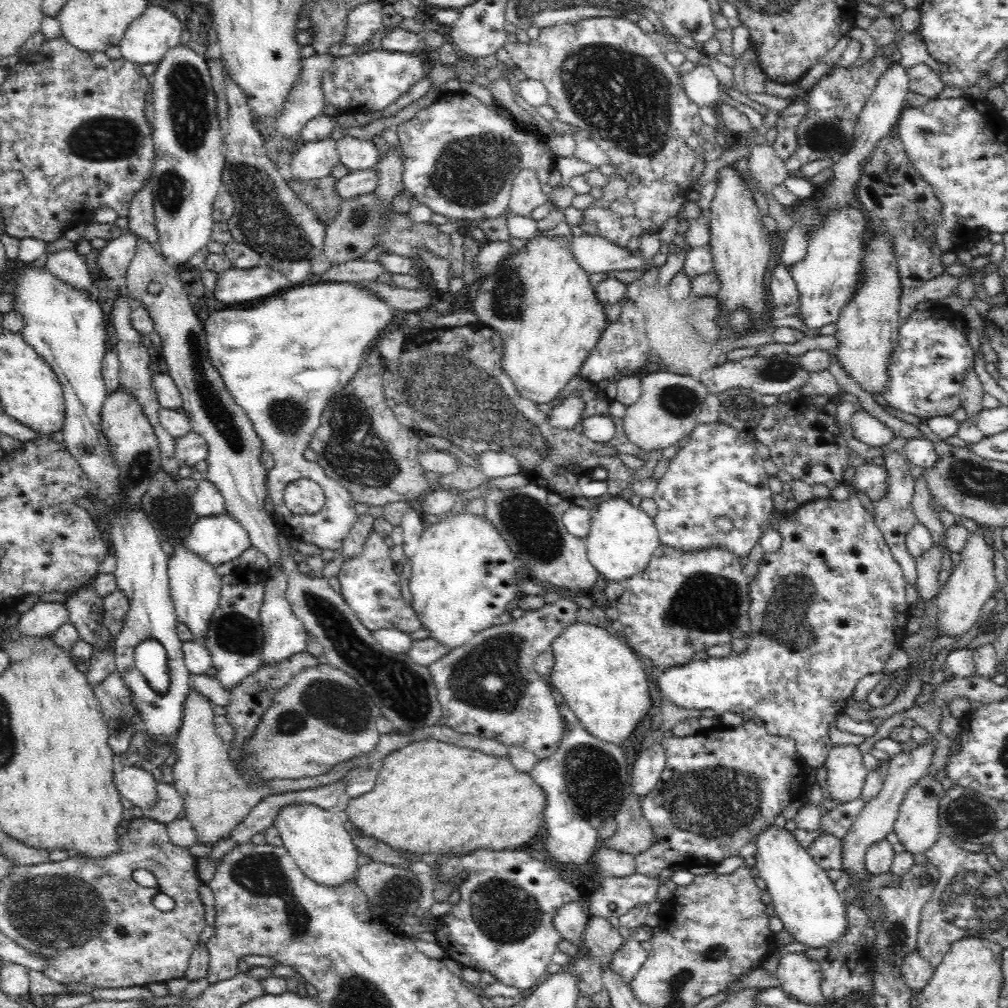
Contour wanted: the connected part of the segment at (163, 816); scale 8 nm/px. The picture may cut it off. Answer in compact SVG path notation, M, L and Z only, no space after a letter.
M160 781L157 786L157 792L158 802L156 802L156 808L146 810L144 817L165 825L182 817L184 799L182 799L182 795L176 790L174 784Z

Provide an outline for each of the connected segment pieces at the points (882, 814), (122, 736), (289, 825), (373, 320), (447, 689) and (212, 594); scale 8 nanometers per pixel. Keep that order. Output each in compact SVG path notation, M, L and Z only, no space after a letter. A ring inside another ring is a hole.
M918 746L916 750L910 750L910 752L901 752L896 754L890 759L890 768L888 768L888 776L884 780L881 792L874 796L873 800L870 800L864 808L860 811L860 814L855 817L852 822L852 827L849 828L847 833L840 838L842 841L842 855L840 856L840 870L843 874L848 874L853 877L854 880L851 884L858 884L864 880L869 880L872 873L868 871L868 866L865 863L865 856L867 850L880 840L886 839L886 835L893 831L898 814L899 807L904 801L906 792L915 784L918 780L921 780L927 773L931 765L933 758L933 752L935 746Z
M112 672L100 680L93 691L107 720L110 747L116 755L122 755L130 748L134 734L145 728L133 703L131 690L119 672Z
M293 803L279 809L272 825L278 829L283 847L300 871L312 881L335 888L357 877L356 845L352 843L346 821L316 804Z
M319 282L314 285L298 285L293 286L285 294L280 294L277 297L273 297L270 300L266 300L265 303L262 303L260 306L251 308L251 309L238 309L235 308L224 308L217 312L211 313L209 318L206 320L205 325L203 326L206 335L208 336L208 352L209 359L212 362L212 366L220 373L220 376L223 378L226 389L230 391L232 399L236 401L238 407L241 407L252 421L254 430L257 432L257 435L263 442L265 442L265 448L270 451L274 459L274 466L272 470L267 474L267 492L270 495L270 498L274 503L274 510L272 510L272 518L277 528L278 533L286 539L300 540L308 544L316 545L321 550L335 550L338 551L342 547L343 540L349 535L350 530L354 522L357 520L356 511L354 511L354 504L357 502L351 497L351 494L343 487L338 484L335 480L328 478L328 475L324 472L324 469L318 465L318 463L313 461L308 461L302 453L306 448L308 448L308 440L310 436L314 434L314 430L318 428L320 424L320 414L324 413L324 408L327 406L330 398L333 395L336 395L336 392L339 392L342 388L352 380L352 377L358 372L360 368L360 363L364 360L365 355L372 349L376 343L381 339L382 336L386 336L391 330L394 330L400 326L401 312L396 312L386 301L382 301L376 293L368 291L366 287L362 287L362 284L356 283L344 283L344 282L330 282L324 283ZM307 478L317 482L324 491L325 494L325 505L322 507L322 510L311 516L302 516L300 514L294 514L286 505L283 499L284 489L291 482L297 481L298 479Z
M570 593L570 596L562 596L554 603L546 603L541 609L526 611L525 614L519 619L513 619L512 622L504 625L492 625L490 628L486 628L477 632L466 644L458 646L458 648L452 649L446 656L439 658L436 662L429 664L428 670L431 674L432 680L437 688L438 700L443 708L443 716L446 718L446 725L453 728L456 732L462 734L473 734L474 736L484 736L484 738L493 738L496 742L502 743L506 747L510 747L512 744L520 745L528 749L528 751L534 753L537 760L547 758L554 754L556 748L559 746L559 741L564 735L564 718L558 713L557 702L550 692L551 683L548 681L548 677L542 677L533 668L535 658L545 650L551 648L553 640L556 640L557 636L561 635L561 632L572 623L578 621L577 612L581 606L576 601L576 598L580 597L580 594Z
M177 541L173 545L172 553L168 554L167 575L177 619L192 631L194 640L201 642L206 636L212 613L219 603L221 590L219 569L184 546L183 541Z

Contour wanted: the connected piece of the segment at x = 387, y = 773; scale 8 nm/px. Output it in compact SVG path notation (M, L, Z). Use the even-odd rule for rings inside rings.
M430 737L387 755L376 787L360 798L350 799L347 805L345 819L363 834L389 844L400 854L414 857L428 852L464 854L476 848L527 848L542 834L546 795L530 773L516 770L508 756L490 756Z

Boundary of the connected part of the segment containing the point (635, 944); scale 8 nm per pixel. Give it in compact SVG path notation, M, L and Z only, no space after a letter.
M630 936L624 938L624 944L612 954L610 967L622 977L624 982L630 985L630 980L634 978L636 972L644 960L646 960L647 951L640 945L640 942L632 939Z

